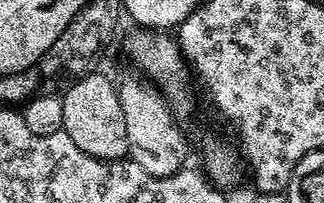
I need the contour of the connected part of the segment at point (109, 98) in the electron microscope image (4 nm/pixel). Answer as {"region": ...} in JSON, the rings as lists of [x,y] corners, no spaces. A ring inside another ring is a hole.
{"region":[[[98,70],[74,79],[73,84],[60,97],[63,106],[63,131],[79,150],[100,160],[124,160],[129,156],[127,142],[127,118],[123,118],[123,106],[119,106],[117,84]]]}

